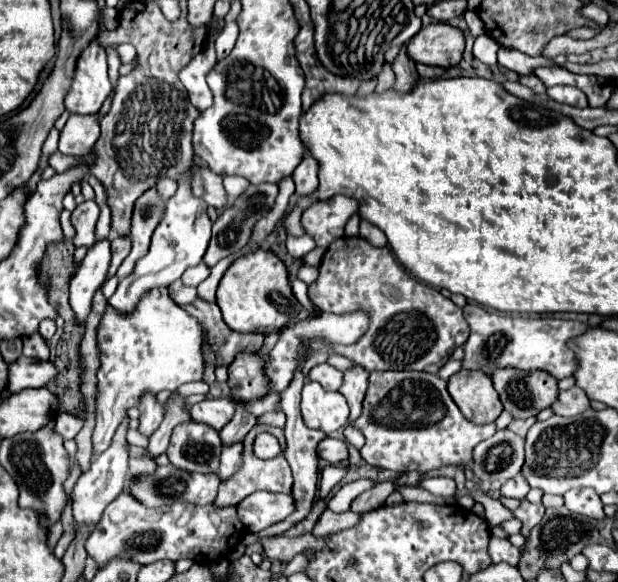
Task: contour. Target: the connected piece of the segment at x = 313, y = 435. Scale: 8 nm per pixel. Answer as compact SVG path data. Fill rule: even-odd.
M302 358L302 362L298 362L298 370L294 370L294 378L292 378L290 386L282 392L282 410L284 410L286 416L288 416L288 422L286 422L286 428L284 428L284 432L286 432L286 444L288 444L288 446L286 446L284 454L286 454L286 460L288 460L288 464L290 464L290 468L292 468L292 472L294 472L294 490L292 490L292 494L294 494L294 498L296 498L296 512L294 512L292 516L288 516L286 520L282 520L280 524L274 524L274 526L266 528L266 530L262 532L256 534L248 533L241 540L244 546L260 542L265 536L278 536L278 534L286 532L286 530L292 528L296 522L304 520L304 518L308 516L310 508L312 508L312 500L314 500L314 494L316 494L318 480L320 480L318 442L322 442L322 438L324 438L326 434L322 434L322 430L310 430L310 428L306 428L304 422L302 422L302 414L300 414L300 390L302 390L304 382L306 382L306 378L304 378L304 374L302 374L302 364L304 364L304 358Z

